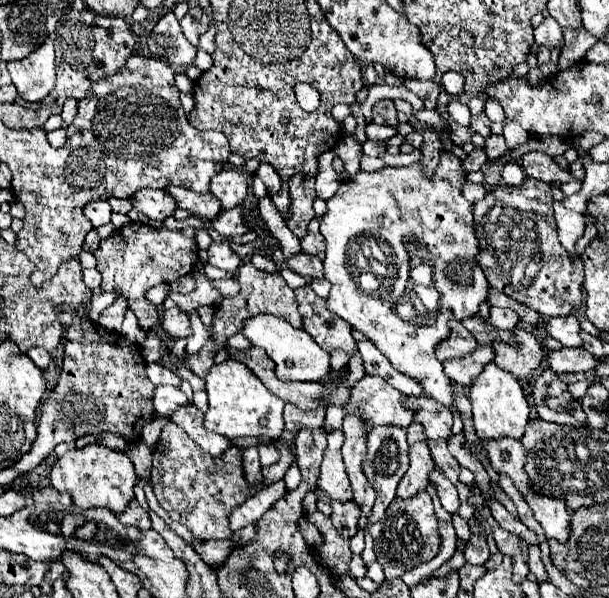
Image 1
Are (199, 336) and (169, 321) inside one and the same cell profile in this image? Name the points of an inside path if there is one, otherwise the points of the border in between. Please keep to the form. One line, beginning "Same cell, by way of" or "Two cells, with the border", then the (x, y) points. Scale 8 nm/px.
Two cells, with the border (186, 338), (188, 338), (193, 333), (193, 326), (191, 325), (188, 313)

